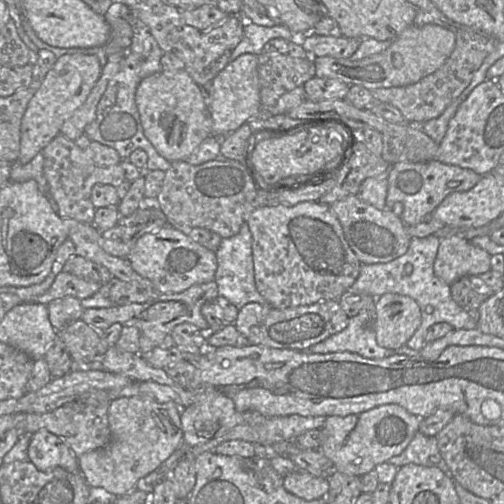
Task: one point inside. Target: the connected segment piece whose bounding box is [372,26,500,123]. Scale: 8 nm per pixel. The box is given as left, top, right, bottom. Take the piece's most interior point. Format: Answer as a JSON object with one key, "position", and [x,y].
{"position":[427,99]}

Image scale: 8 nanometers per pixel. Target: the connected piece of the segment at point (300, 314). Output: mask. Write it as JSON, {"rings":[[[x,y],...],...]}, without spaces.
{"rings":[[[338,300],[320,301],[311,305],[277,309],[271,308],[265,319],[252,327],[248,336],[250,345],[264,345],[269,348],[285,350],[307,350],[328,337],[344,330],[349,317]]]}

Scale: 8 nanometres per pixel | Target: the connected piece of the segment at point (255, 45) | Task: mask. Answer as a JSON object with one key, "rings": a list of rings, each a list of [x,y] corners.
{"rings":[[[244,21],[242,41],[232,52],[230,61],[236,60],[245,53],[259,55],[263,52],[264,46],[269,40],[283,38],[291,41],[295,35],[283,24],[268,27]]]}

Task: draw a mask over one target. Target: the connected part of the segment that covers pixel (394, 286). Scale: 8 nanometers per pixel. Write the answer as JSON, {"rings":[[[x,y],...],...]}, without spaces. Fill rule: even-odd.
{"rings":[[[430,235],[425,238],[411,238],[406,253],[393,261],[362,264],[358,278],[347,291],[367,294],[375,298],[387,293],[393,293],[414,299],[420,307],[422,321],[420,327],[406,345],[416,351],[420,351],[424,347],[427,331],[434,324],[445,322],[450,324],[454,330],[472,330],[477,328],[477,322],[453,300],[450,285],[443,282],[434,273],[434,261],[440,243],[441,238],[436,235]],[[407,264],[411,264],[413,267],[409,275],[404,272]]]}

